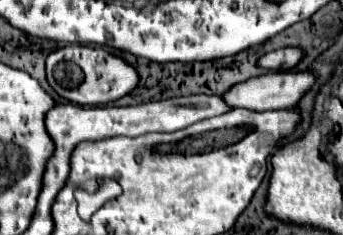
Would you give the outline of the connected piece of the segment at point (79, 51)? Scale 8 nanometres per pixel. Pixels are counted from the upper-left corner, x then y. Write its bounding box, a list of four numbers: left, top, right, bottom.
[47,45,139,105]

